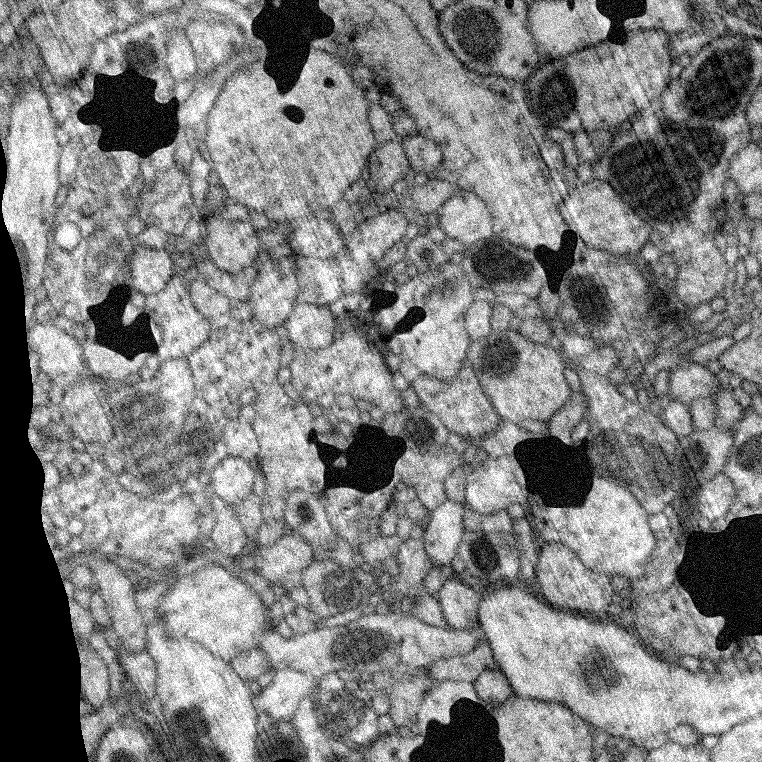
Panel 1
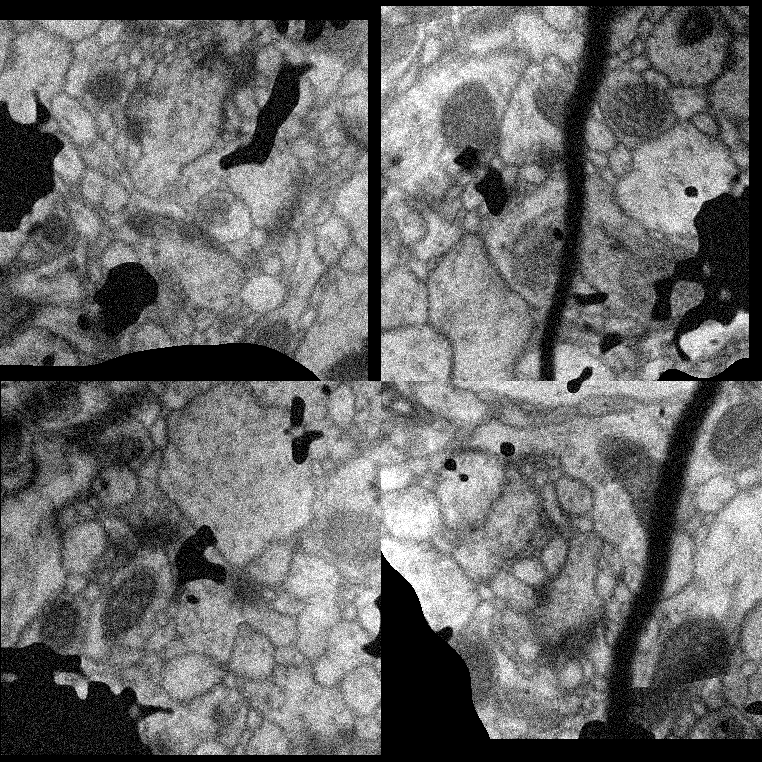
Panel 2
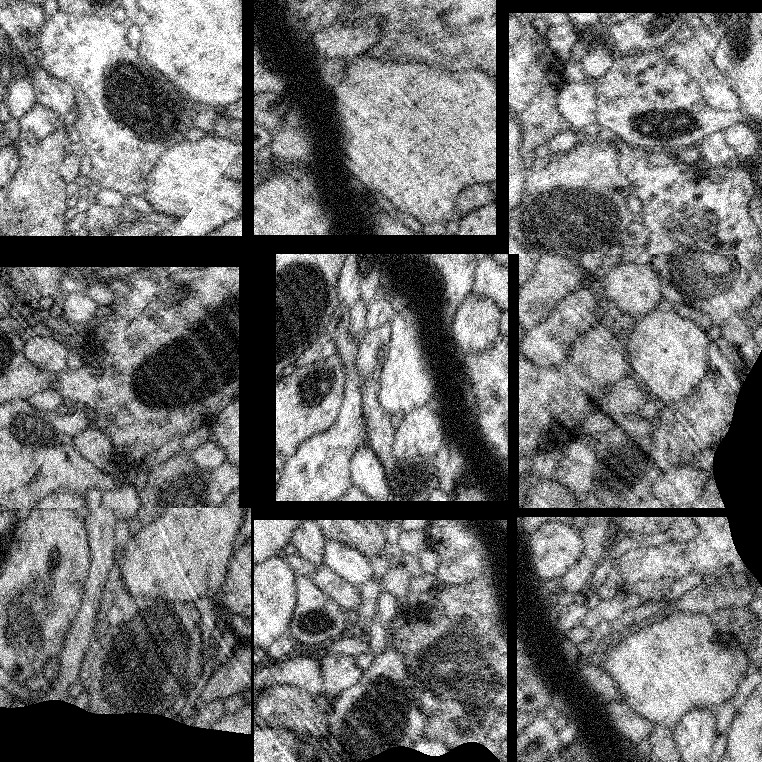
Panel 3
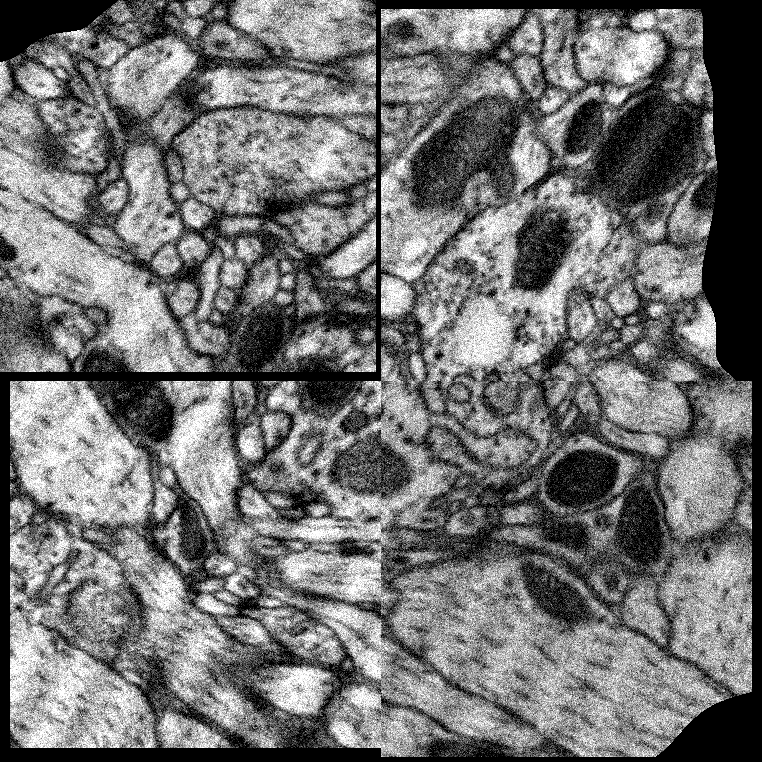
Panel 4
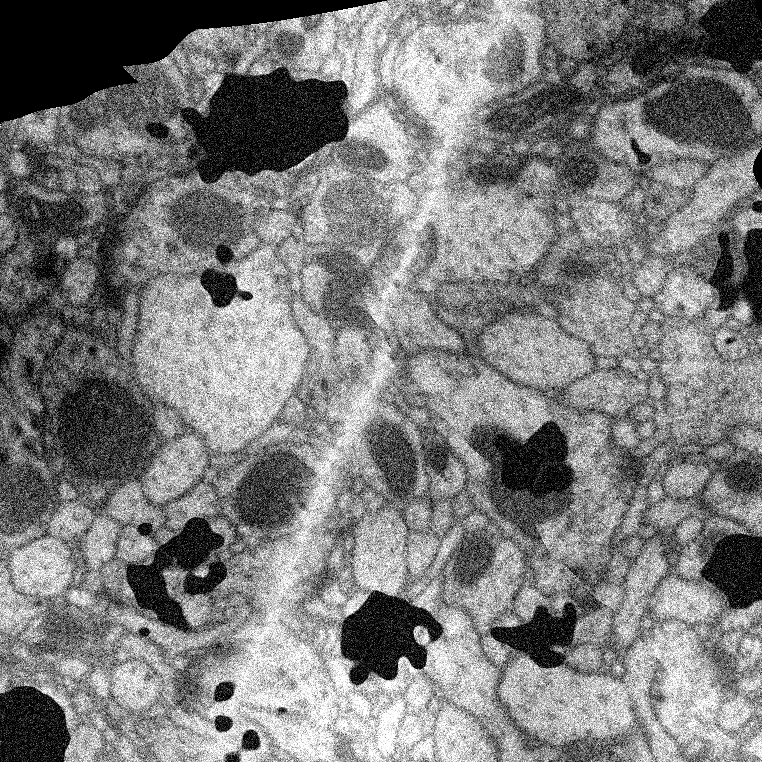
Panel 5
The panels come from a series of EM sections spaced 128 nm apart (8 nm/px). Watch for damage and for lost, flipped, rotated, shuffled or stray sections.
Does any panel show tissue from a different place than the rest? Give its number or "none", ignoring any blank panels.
4

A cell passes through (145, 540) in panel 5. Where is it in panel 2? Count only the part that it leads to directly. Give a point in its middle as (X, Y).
(350, 648)

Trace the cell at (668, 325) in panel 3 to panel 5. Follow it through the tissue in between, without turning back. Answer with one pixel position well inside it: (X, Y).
(41, 565)

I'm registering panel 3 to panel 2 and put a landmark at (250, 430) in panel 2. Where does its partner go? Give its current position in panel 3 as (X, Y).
(448, 91)

